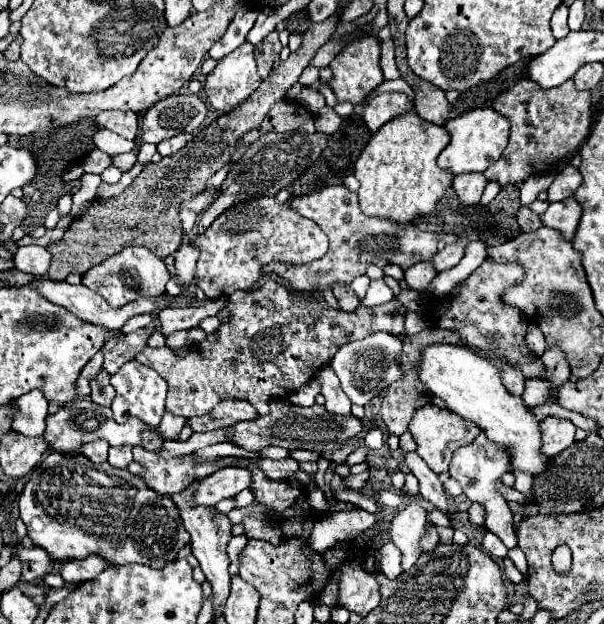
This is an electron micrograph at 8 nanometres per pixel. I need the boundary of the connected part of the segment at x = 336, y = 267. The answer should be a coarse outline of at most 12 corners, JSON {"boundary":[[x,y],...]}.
{"boundary":[[331,185],[289,205],[329,237],[305,265],[271,263],[299,293],[351,283],[367,263],[405,271],[437,253],[437,233],[363,215]]}

